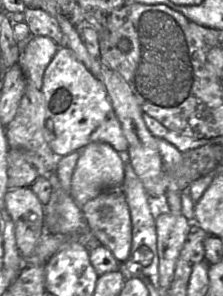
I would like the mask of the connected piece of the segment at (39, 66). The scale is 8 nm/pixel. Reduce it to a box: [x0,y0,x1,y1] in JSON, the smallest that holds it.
[18,36,59,89]

